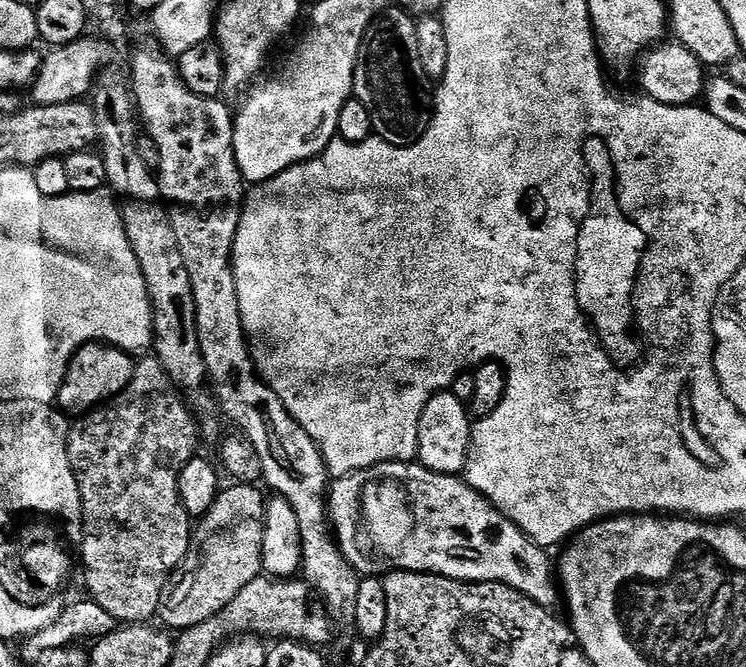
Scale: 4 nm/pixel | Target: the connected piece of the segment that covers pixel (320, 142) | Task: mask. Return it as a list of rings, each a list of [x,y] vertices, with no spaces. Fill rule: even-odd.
[[[320,3],[313,7],[312,25],[300,44],[300,49],[292,56],[292,69],[285,80],[268,80],[265,84],[257,83],[251,89],[252,93],[244,100],[240,112],[235,113],[232,129],[234,130],[234,154],[240,167],[240,175],[249,185],[264,184],[270,178],[282,174],[287,168],[313,160],[320,156],[326,146],[338,136],[338,114],[342,114],[342,106],[353,99],[354,74],[360,47],[368,28],[366,22],[372,22],[364,10],[344,12],[342,16],[328,16],[328,8],[323,8]]]

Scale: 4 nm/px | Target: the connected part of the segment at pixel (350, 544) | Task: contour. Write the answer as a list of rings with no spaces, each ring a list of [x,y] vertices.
[[[394,460],[387,464],[377,464],[375,468],[365,468],[339,477],[327,493],[326,512],[330,517],[330,528],[334,533],[334,539],[340,545],[340,552],[361,577],[380,578],[394,571],[429,572],[432,576],[445,576],[451,580],[462,580],[470,584],[485,584],[486,582],[505,584],[514,590],[518,590],[523,596],[530,598],[544,610],[552,610],[552,607],[556,604],[556,596],[558,600],[558,580],[554,575],[553,561],[552,564],[548,561],[549,553],[545,549],[539,548],[513,520],[507,520],[481,492],[475,492],[469,486],[467,480],[459,475],[447,476],[441,472],[431,472],[429,468],[423,468],[418,462]]]

